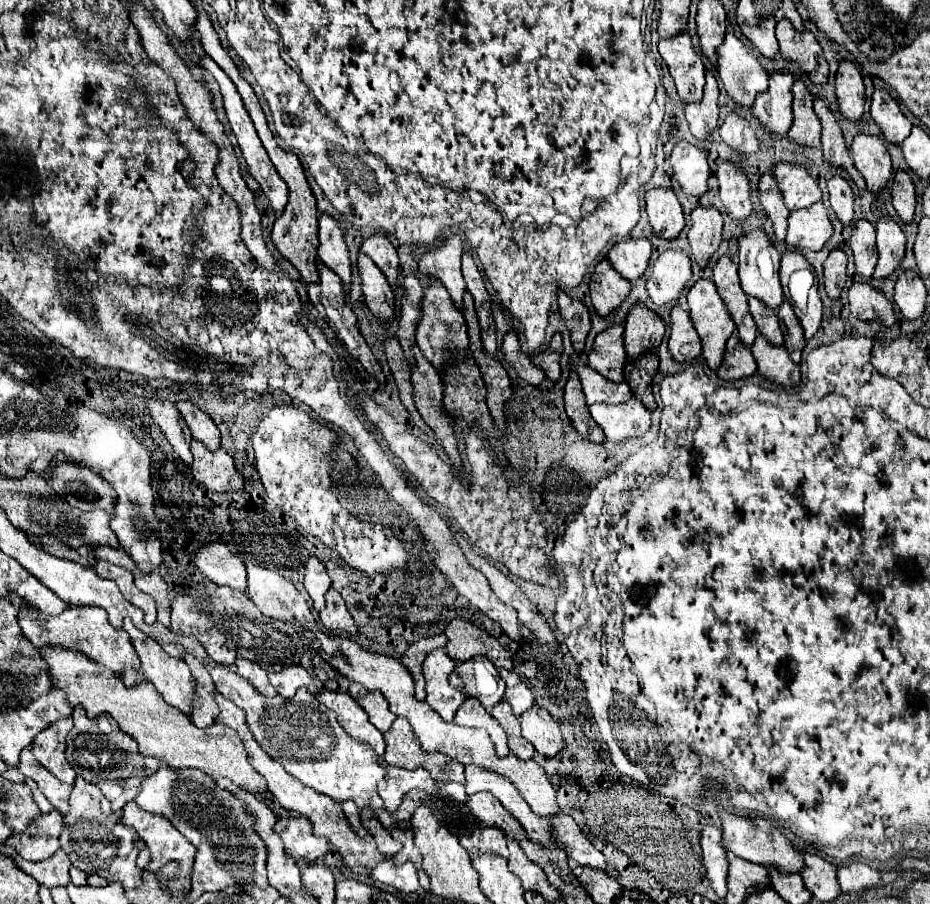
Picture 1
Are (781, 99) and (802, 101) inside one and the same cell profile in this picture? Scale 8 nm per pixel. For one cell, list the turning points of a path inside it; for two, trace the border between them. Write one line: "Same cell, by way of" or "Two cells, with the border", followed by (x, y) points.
Two cells, with the border (787, 135), (793, 122), (792, 86), (794, 85), (795, 79)

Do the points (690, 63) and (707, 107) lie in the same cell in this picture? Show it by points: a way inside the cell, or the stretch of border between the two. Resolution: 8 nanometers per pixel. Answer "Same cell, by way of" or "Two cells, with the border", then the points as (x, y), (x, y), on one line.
Two cells, with the border (685, 105), (689, 103), (699, 102), (703, 98), (704, 86), (706, 83), (706, 70)

